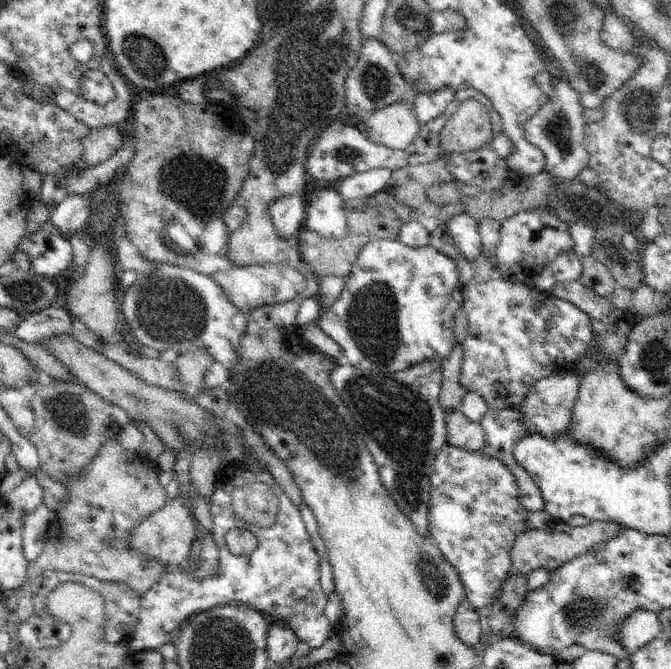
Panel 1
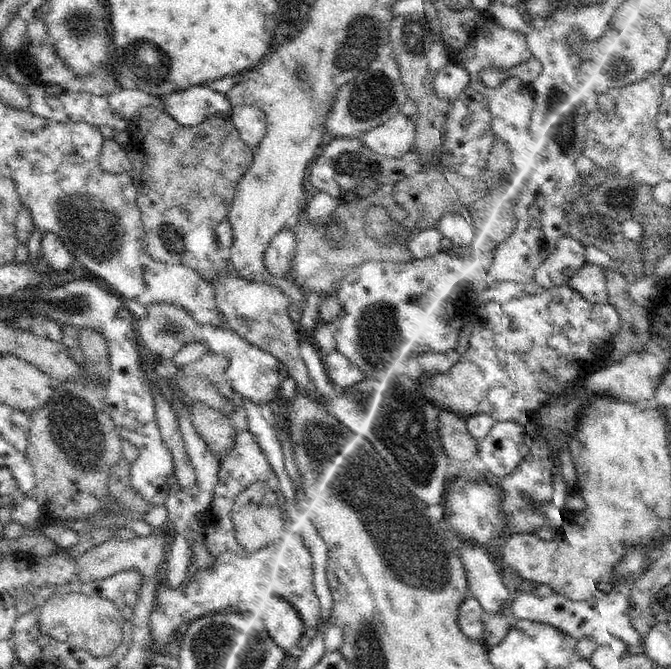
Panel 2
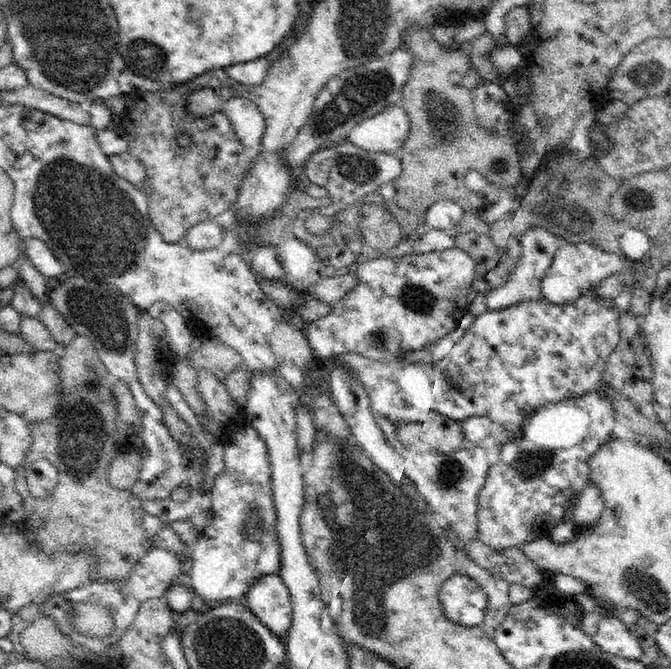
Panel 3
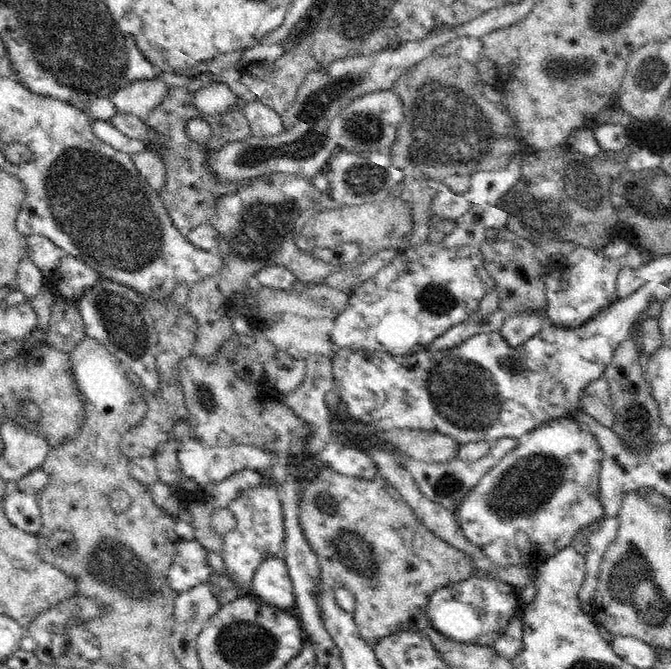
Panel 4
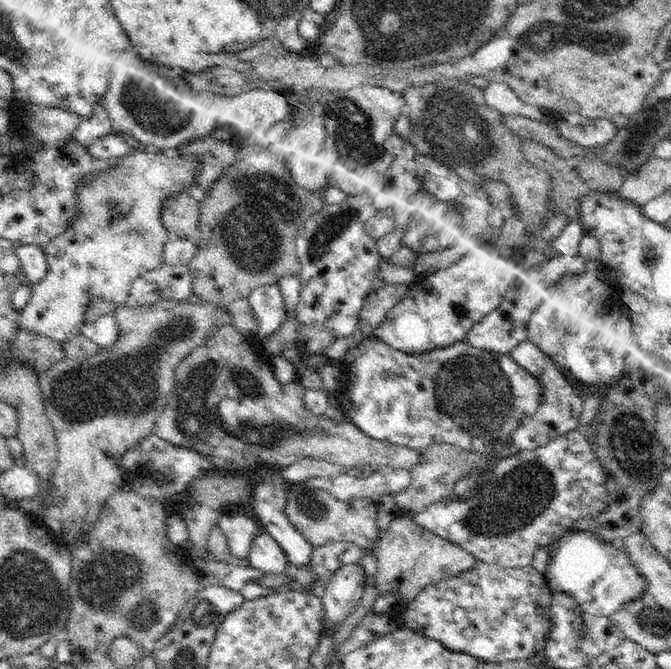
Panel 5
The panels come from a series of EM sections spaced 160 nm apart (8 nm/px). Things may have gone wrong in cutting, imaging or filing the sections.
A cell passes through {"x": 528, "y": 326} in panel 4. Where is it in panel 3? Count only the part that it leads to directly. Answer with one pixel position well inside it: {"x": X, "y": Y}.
{"x": 538, "y": 247}

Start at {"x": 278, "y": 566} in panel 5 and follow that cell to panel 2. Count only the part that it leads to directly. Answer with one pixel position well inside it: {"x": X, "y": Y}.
{"x": 286, "y": 628}

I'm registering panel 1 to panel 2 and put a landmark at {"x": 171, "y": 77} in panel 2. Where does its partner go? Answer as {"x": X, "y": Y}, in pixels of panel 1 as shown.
{"x": 172, "y": 66}

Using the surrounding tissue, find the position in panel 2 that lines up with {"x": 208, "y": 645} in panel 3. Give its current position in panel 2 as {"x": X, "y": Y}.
{"x": 210, "y": 649}

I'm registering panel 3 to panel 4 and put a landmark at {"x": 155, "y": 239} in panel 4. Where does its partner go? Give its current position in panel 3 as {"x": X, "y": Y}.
{"x": 144, "y": 242}

